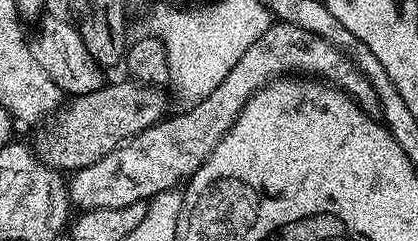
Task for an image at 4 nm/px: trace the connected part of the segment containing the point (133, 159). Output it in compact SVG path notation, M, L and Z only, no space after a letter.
M272 22L269 30L265 30L265 34L261 34L261 38L257 38L257 42L253 42L245 54L241 54L237 66L225 74L225 82L221 82L221 86L217 86L209 98L199 100L183 110L187 112L160 120L158 124L134 136L128 144L105 154L105 158L70 173L69 195L72 205L83 212L101 210L103 207L132 206L162 192L178 189L191 179L205 158L213 154L217 142L221 142L221 138L234 126L235 119L251 95L288 74L322 78L348 96L353 96L355 103L366 112L374 113L379 108L375 88L363 77L347 53L333 47L325 38L309 34L309 30L301 30L301 26Z

